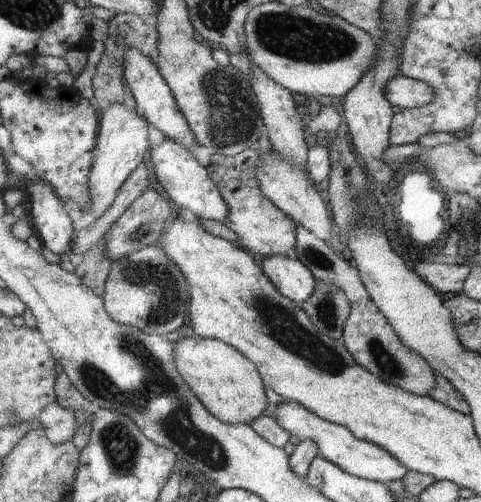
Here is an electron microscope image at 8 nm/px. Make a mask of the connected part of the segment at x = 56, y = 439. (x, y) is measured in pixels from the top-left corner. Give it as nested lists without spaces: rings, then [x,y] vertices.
[[[57,402],[46,404],[38,415],[37,423],[43,426],[43,433],[49,438],[51,444],[61,445],[73,439],[77,419],[71,411],[65,410]]]

